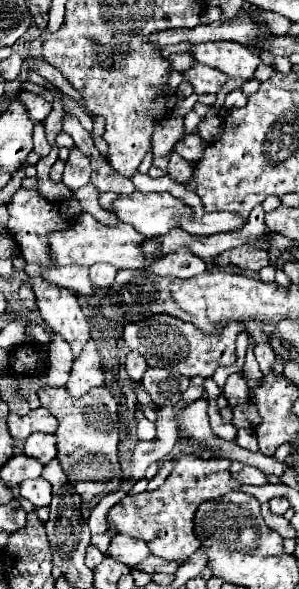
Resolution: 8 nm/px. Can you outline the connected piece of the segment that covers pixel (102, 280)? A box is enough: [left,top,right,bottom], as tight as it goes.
[91,263,117,289]

